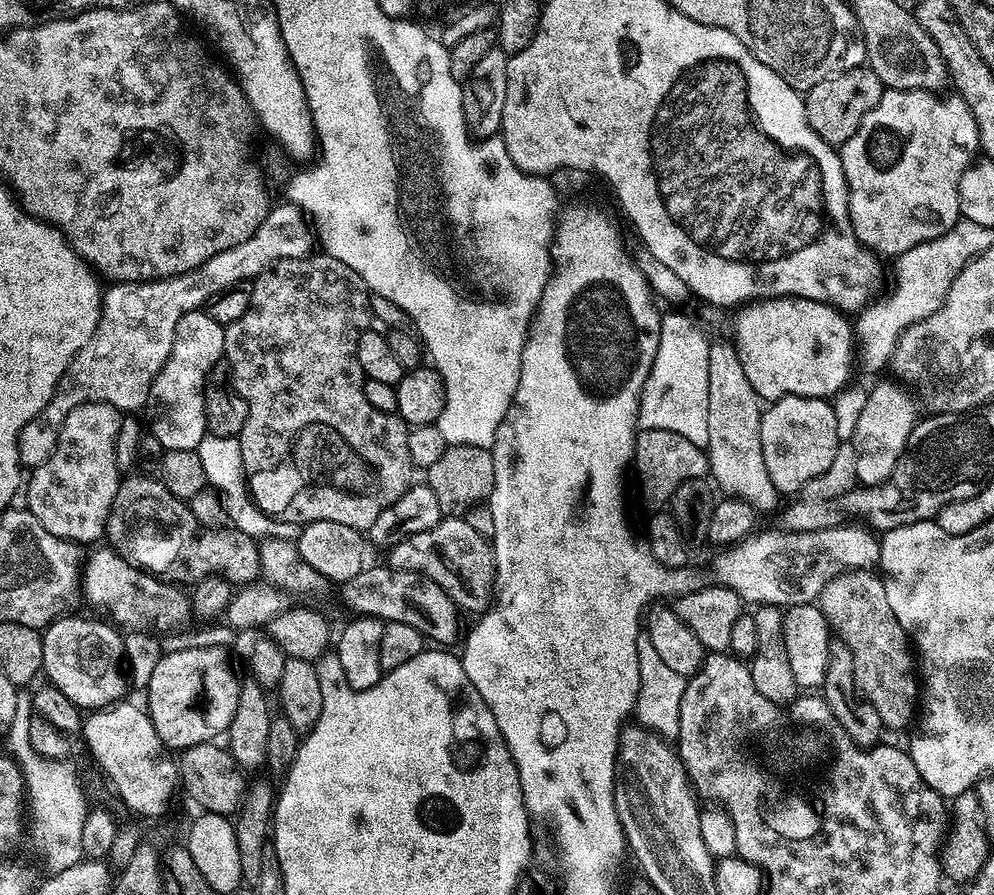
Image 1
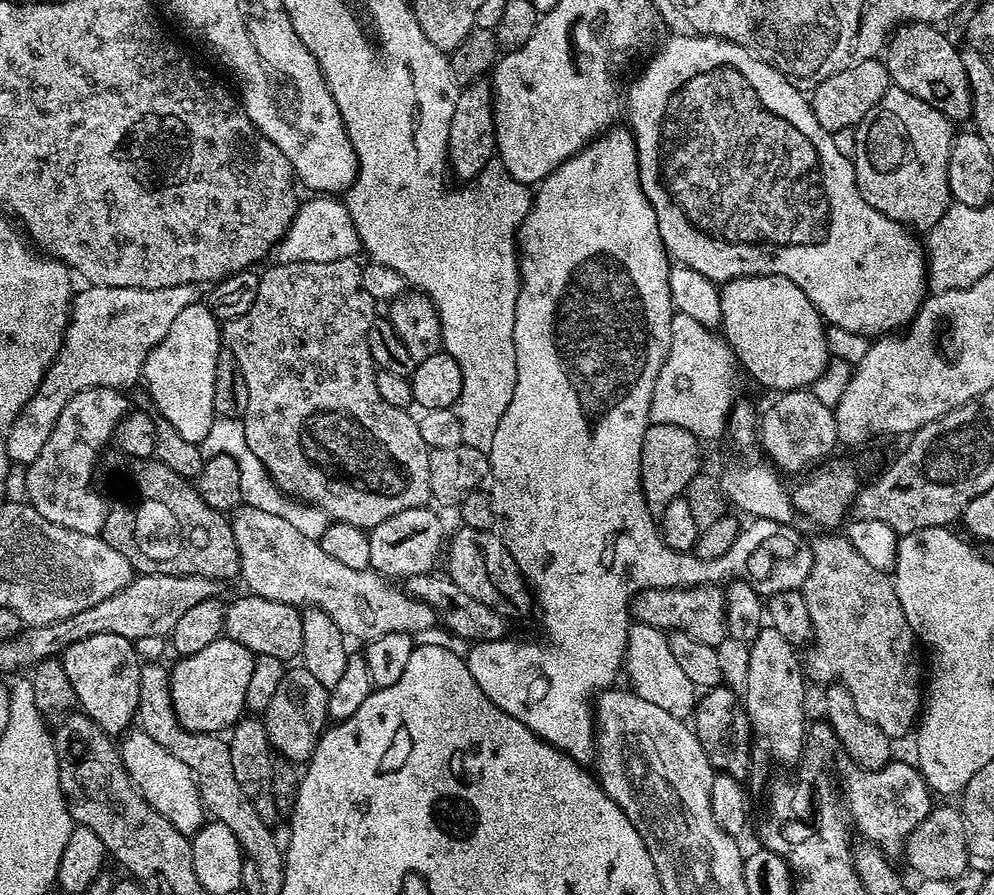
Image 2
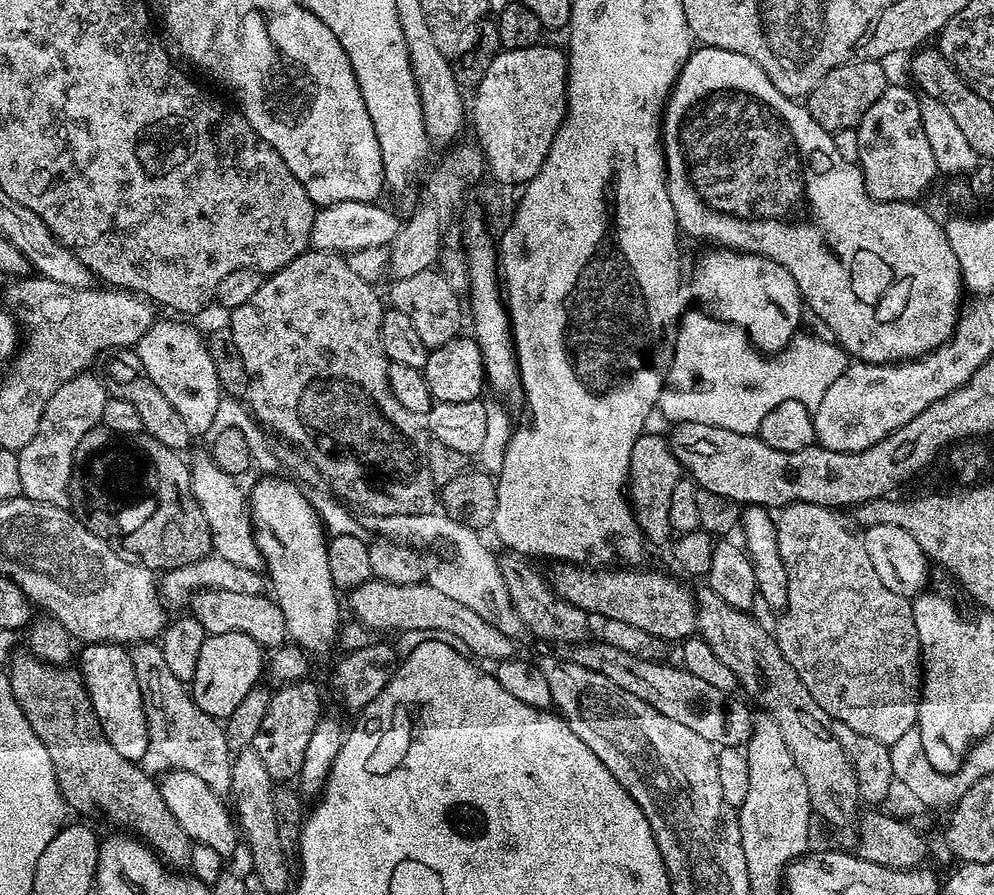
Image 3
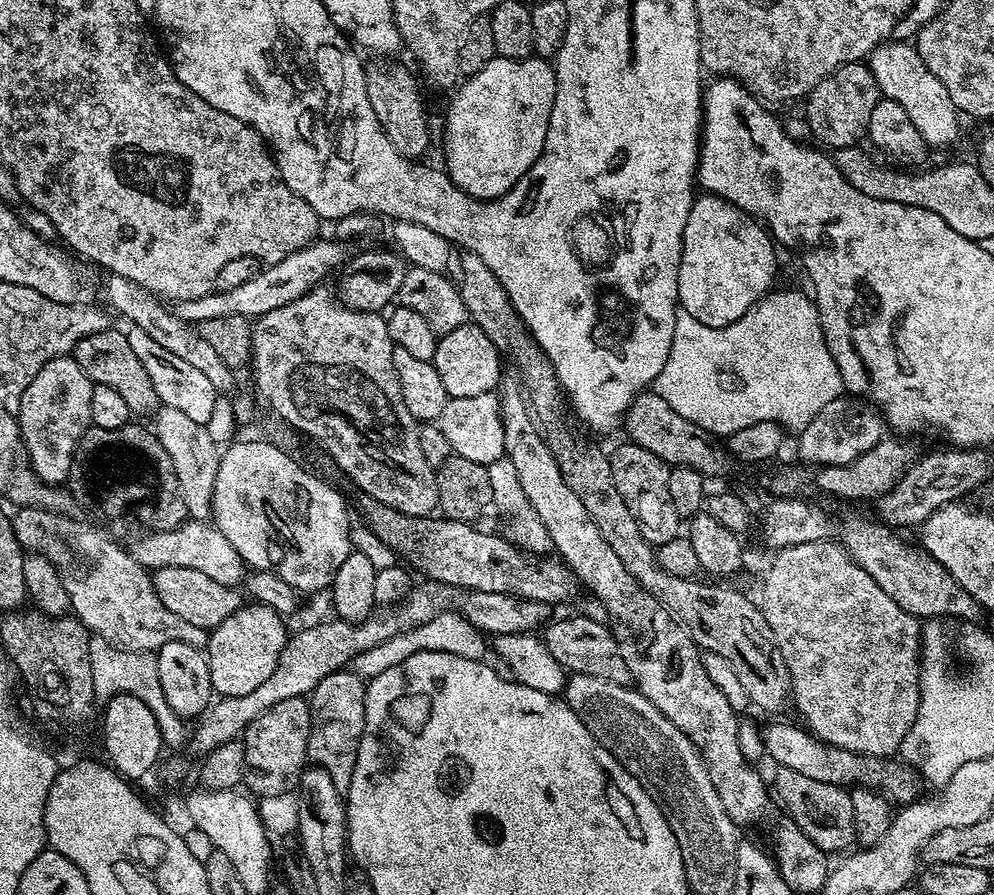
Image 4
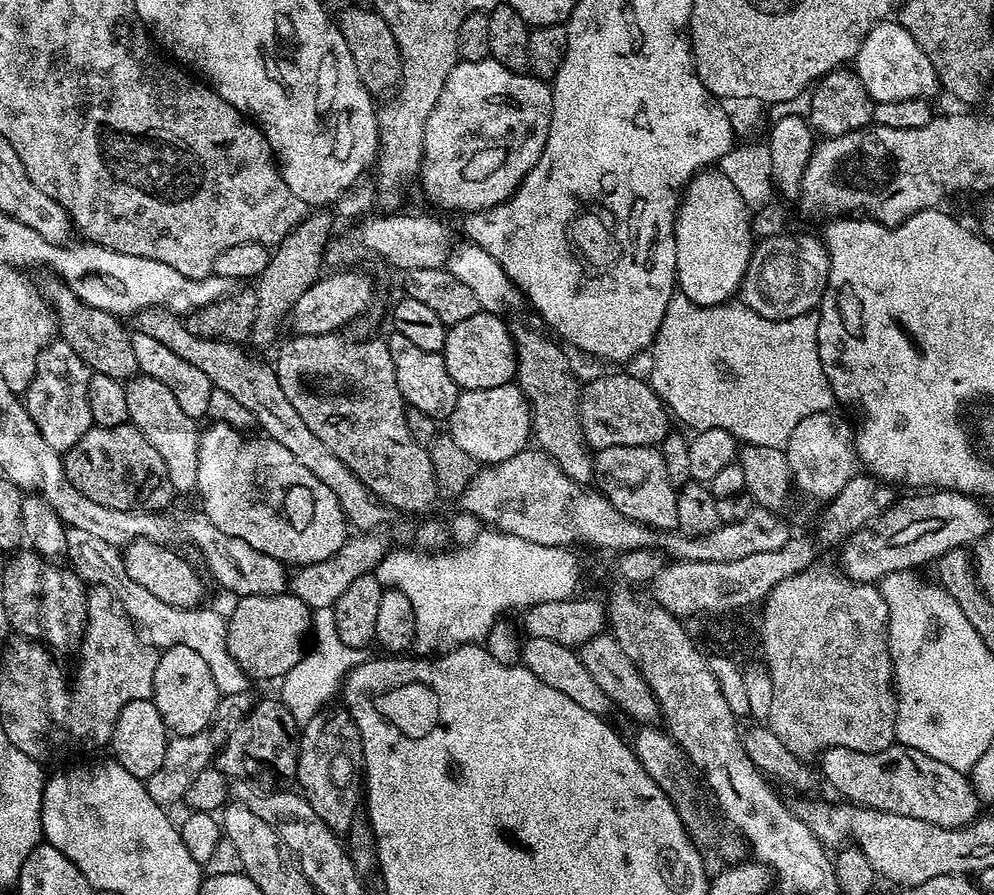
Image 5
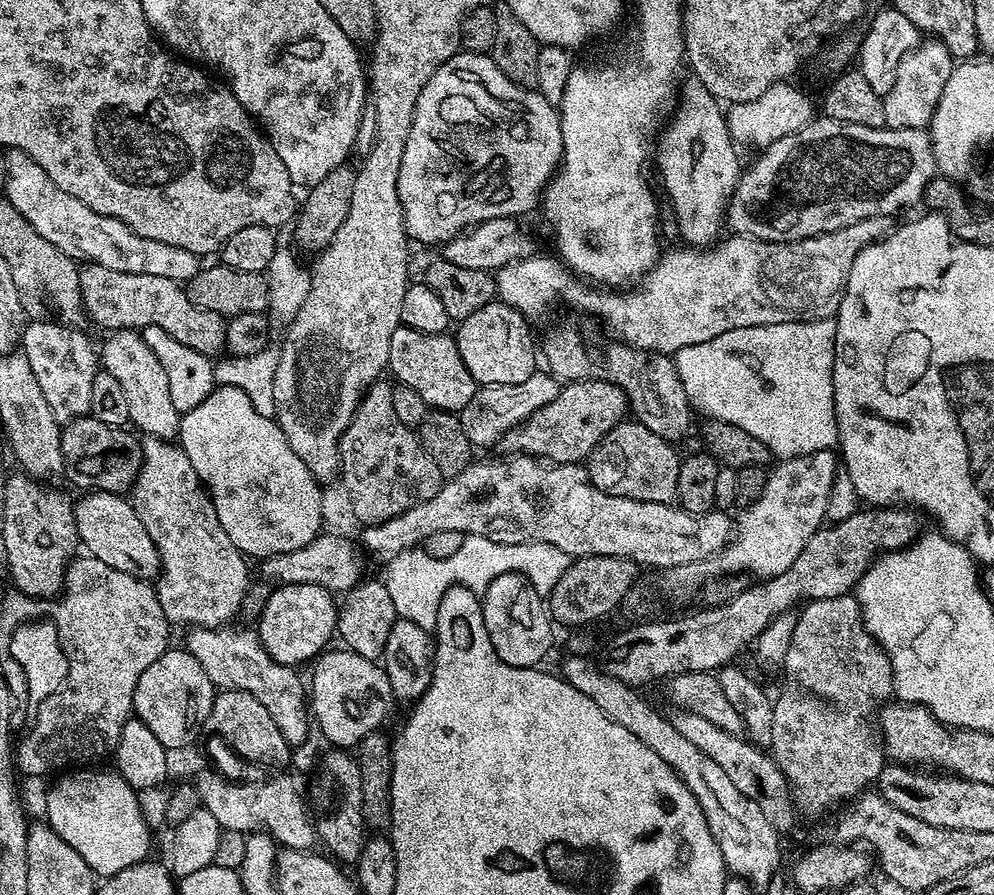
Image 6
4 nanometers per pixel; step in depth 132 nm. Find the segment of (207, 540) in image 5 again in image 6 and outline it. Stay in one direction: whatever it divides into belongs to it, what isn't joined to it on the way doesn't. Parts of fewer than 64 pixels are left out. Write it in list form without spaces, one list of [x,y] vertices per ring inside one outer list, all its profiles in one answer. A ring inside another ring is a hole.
[[[321,534],[312,540],[306,546],[302,546],[302,550],[294,550],[293,552],[287,552],[286,554],[278,554],[277,556],[265,556],[262,563],[264,564],[260,568],[260,572],[265,581],[275,582],[277,585],[281,584],[313,584],[314,586],[322,586],[327,588],[329,592],[333,594],[343,594],[351,590],[353,586],[359,584],[362,580],[362,574],[364,564],[360,561],[362,552],[355,543],[351,544],[344,536],[327,536],[327,534]]]

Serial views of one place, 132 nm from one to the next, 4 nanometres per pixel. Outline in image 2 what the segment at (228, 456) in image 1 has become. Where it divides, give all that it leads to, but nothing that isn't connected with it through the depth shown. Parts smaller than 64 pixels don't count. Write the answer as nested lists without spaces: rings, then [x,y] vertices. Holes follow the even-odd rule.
[[[217,417],[209,433],[206,434],[206,438],[200,443],[200,452],[203,453],[205,459],[218,454],[226,454],[234,458],[240,474],[239,492],[241,492],[242,502],[247,507],[263,510],[268,514],[275,514],[278,518],[285,519],[290,526],[300,531],[303,537],[311,540],[320,540],[322,534],[328,529],[330,518],[324,511],[303,501],[297,501],[280,491],[280,488],[273,482],[272,476],[262,466],[261,460],[255,457],[253,451],[250,451],[246,443],[244,423],[241,419]]]

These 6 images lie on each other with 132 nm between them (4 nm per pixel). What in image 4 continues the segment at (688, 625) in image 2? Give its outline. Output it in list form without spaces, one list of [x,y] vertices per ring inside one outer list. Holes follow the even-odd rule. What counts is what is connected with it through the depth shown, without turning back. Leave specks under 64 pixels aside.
[[[361,495],[359,499],[364,507],[364,516],[368,519],[365,520],[367,527],[376,533],[378,539],[386,542],[397,557],[404,559],[405,556],[413,569],[421,568],[429,581],[447,584],[457,590],[521,596],[524,600],[553,606],[559,606],[572,596],[574,576],[563,562],[555,559],[546,562],[544,560],[548,559],[517,548],[503,535],[479,533],[467,520],[411,516],[379,504],[369,496]]]

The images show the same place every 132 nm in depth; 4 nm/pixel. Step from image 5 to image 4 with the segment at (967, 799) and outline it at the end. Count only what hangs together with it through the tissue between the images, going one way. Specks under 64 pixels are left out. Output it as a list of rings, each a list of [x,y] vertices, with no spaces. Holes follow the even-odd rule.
[[[797,724],[763,725],[764,755],[772,759],[773,765],[789,767],[791,770],[806,774],[806,778],[815,778],[818,782],[830,782],[839,788],[851,789],[853,786],[871,786],[877,789],[893,805],[911,804],[917,799],[916,792],[922,785],[922,776],[911,764],[896,758],[863,756],[824,740],[817,740],[806,728]]]

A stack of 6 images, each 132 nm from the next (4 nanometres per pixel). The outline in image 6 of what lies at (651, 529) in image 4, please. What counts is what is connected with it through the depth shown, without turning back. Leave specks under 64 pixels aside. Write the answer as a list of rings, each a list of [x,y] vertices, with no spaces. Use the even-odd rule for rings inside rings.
[[[625,419],[588,455],[586,467],[588,477],[598,486],[598,490],[606,490],[606,494],[614,494],[631,500],[642,502],[658,502],[671,504],[678,494],[678,470],[682,459],[676,453],[673,441],[658,438],[654,430],[646,430],[639,420]]]

